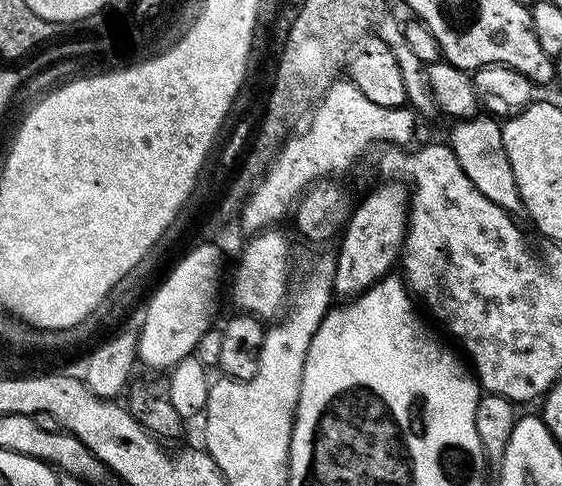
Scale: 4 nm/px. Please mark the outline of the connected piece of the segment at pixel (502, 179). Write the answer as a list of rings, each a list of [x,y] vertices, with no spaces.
[[[480,114],[468,120],[457,121],[450,132],[450,148],[454,151],[457,171],[468,174],[472,186],[491,202],[496,202],[506,212],[518,214],[523,211],[520,190],[512,174],[512,162],[508,162],[508,150],[504,150],[501,123],[493,117]]]

